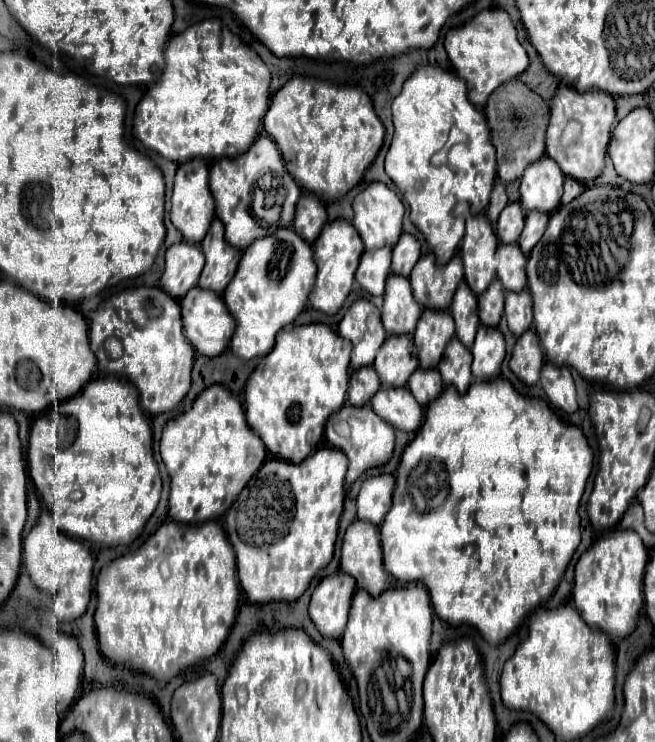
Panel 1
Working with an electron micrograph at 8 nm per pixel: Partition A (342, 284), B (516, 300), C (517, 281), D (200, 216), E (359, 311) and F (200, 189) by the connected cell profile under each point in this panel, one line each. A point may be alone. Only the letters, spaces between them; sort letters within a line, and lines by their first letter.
A
B
C
D F
E

